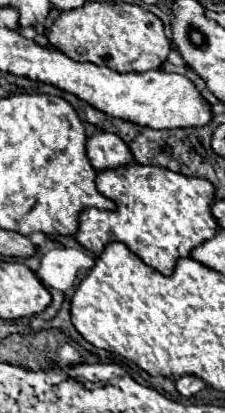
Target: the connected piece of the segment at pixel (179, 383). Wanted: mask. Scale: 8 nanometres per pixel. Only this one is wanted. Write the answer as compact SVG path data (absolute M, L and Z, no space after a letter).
M184 375L184 377L176 379L176 389L178 389L178 393L184 395L184 397L190 397L190 395L198 393L204 385L206 385L206 383L204 383L200 377L196 377L196 375Z

